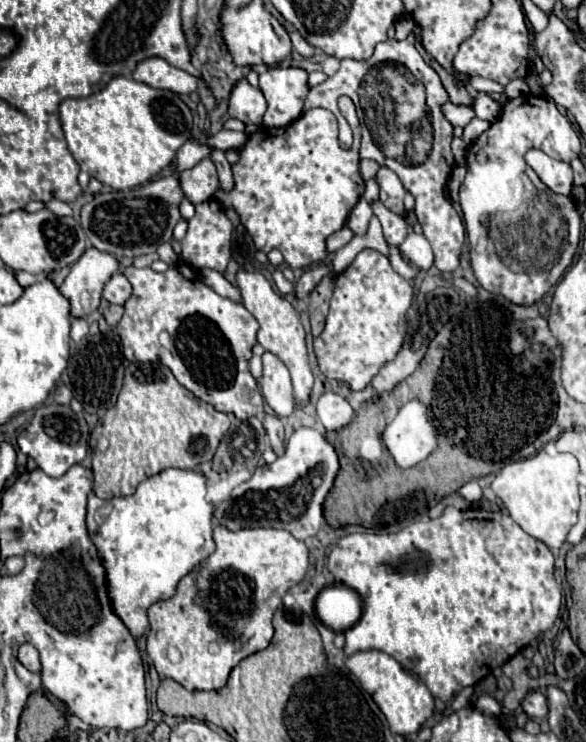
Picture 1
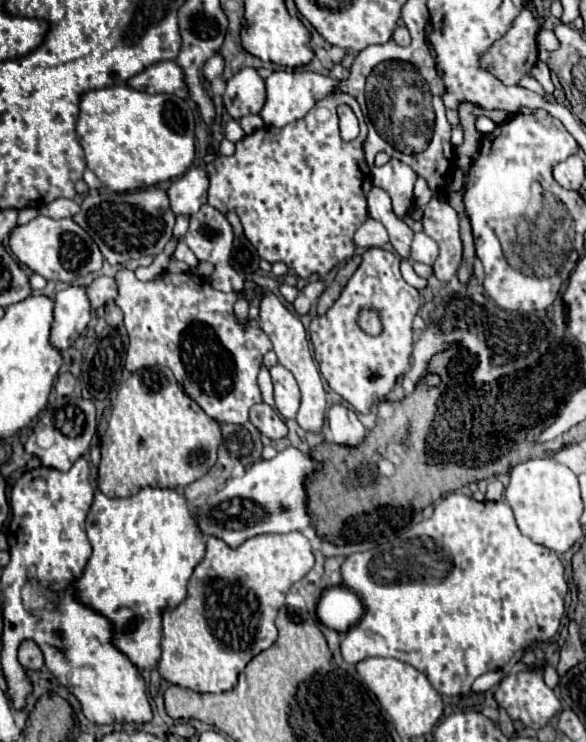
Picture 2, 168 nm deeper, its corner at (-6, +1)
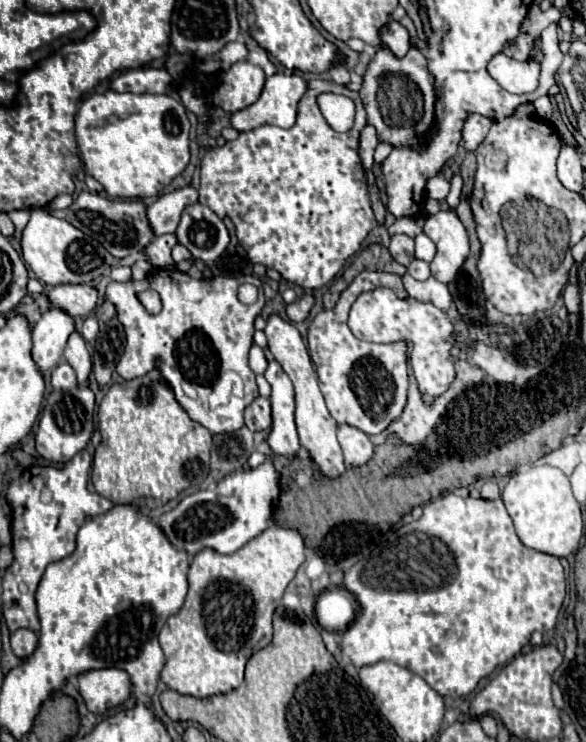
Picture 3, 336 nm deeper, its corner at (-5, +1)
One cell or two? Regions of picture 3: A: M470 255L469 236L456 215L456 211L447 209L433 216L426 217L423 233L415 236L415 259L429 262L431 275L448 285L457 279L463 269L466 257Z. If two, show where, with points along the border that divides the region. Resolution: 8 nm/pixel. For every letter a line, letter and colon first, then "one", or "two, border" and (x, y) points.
A: two, border (422, 233), (431, 240), (436, 248), (431, 262)

